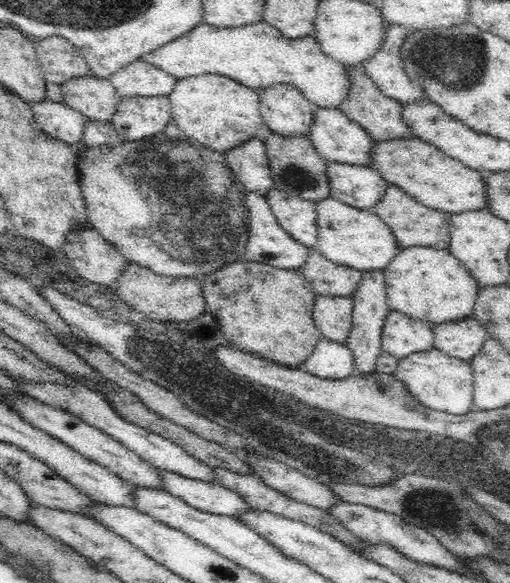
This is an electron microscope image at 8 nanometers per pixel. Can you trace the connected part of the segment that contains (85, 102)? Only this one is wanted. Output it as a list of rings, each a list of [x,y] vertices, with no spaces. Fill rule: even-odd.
[[[74,77],[61,88],[68,107],[97,122],[110,122],[121,99],[109,78]]]

